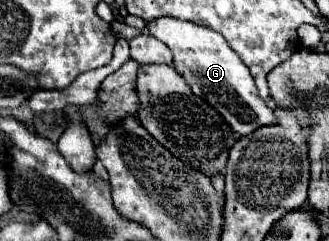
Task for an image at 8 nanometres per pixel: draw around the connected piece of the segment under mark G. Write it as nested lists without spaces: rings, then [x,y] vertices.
[[[158,18],[146,24],[148,32],[162,40],[174,54],[174,68],[186,78],[194,94],[202,96],[210,106],[214,106],[224,120],[240,136],[250,136],[256,128],[276,124],[274,108],[270,108],[256,90],[256,84],[250,76],[250,70],[228,46],[228,42],[214,30],[198,26],[192,22],[182,22],[176,18]]]

